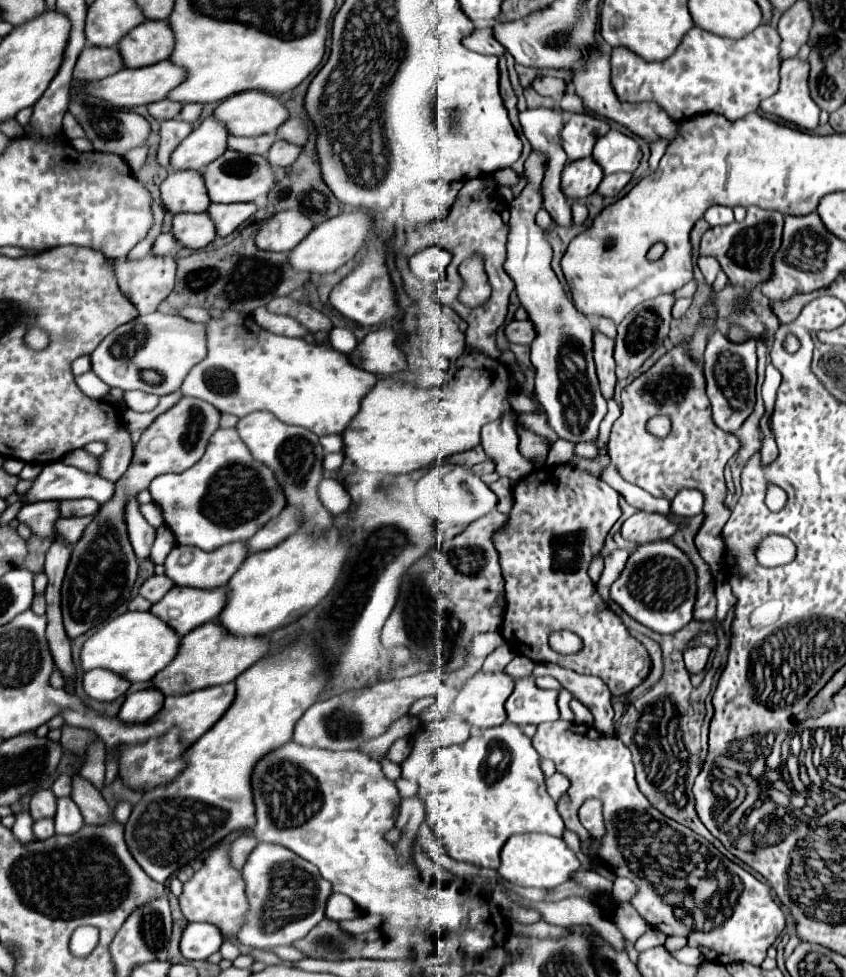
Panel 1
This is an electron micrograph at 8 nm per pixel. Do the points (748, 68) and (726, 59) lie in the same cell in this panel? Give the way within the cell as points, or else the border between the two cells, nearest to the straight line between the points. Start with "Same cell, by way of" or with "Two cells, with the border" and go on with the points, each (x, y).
Same cell, by way of (741, 61)

